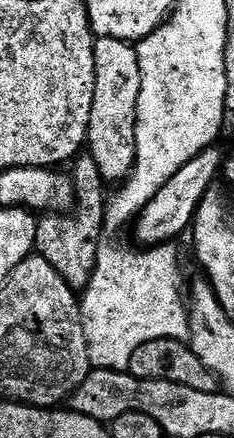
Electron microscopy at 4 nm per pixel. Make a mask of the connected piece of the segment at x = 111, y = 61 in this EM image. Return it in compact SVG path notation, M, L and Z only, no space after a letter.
M101 37L95 43L95 86L93 87L93 111L89 115L86 148L97 163L104 182L126 181L135 166L137 155L137 99L141 95L141 67L139 50L130 41Z

